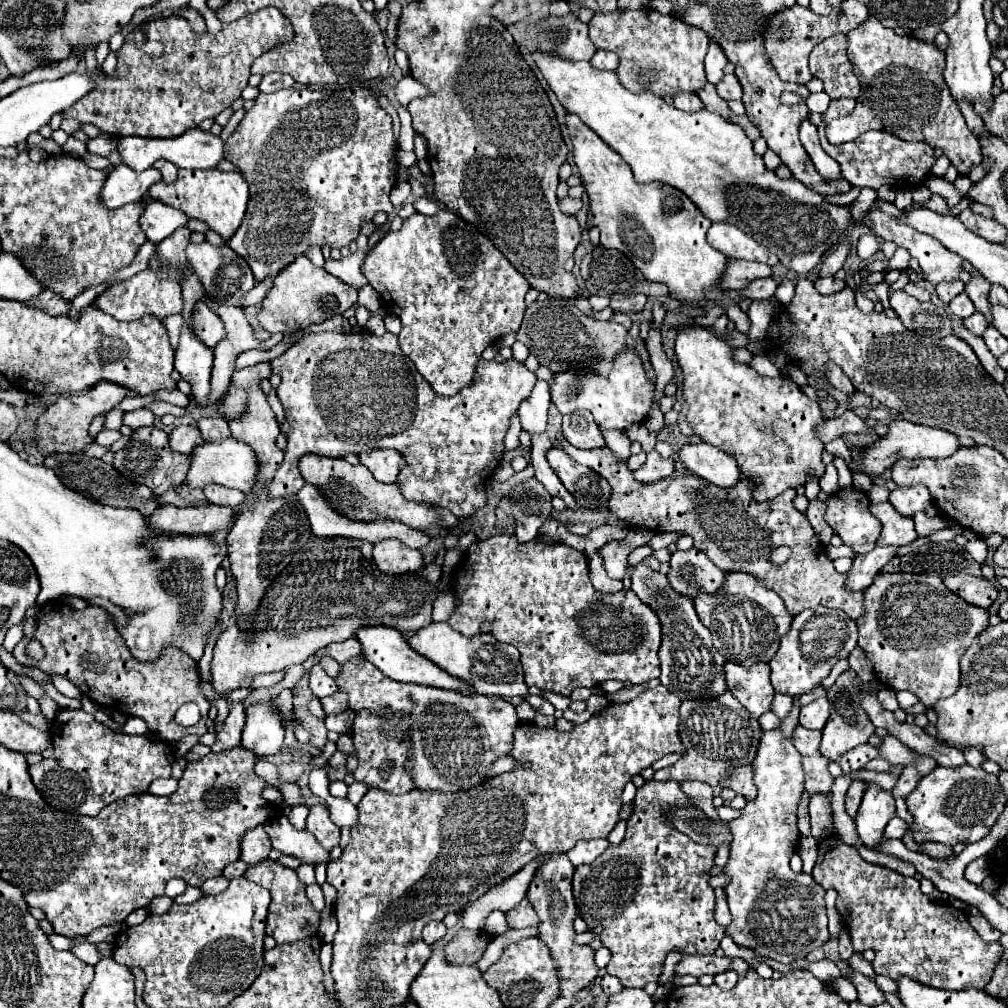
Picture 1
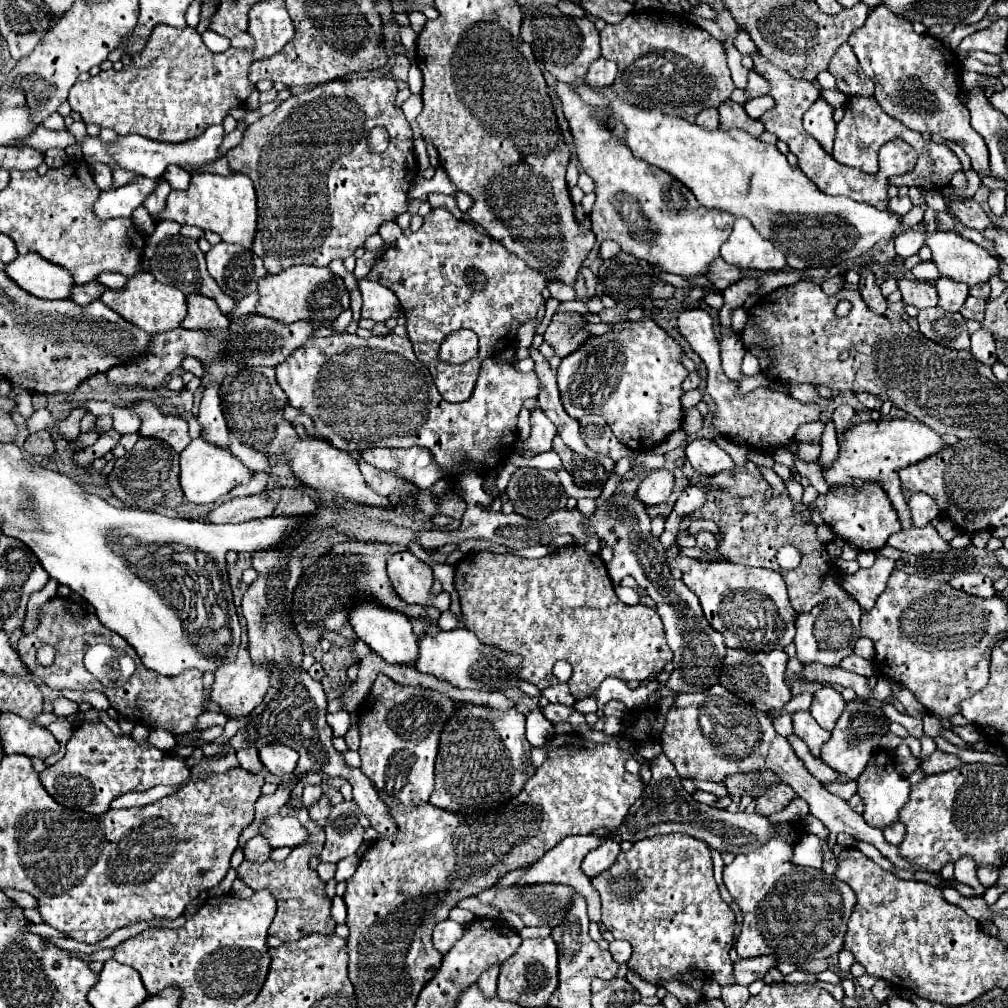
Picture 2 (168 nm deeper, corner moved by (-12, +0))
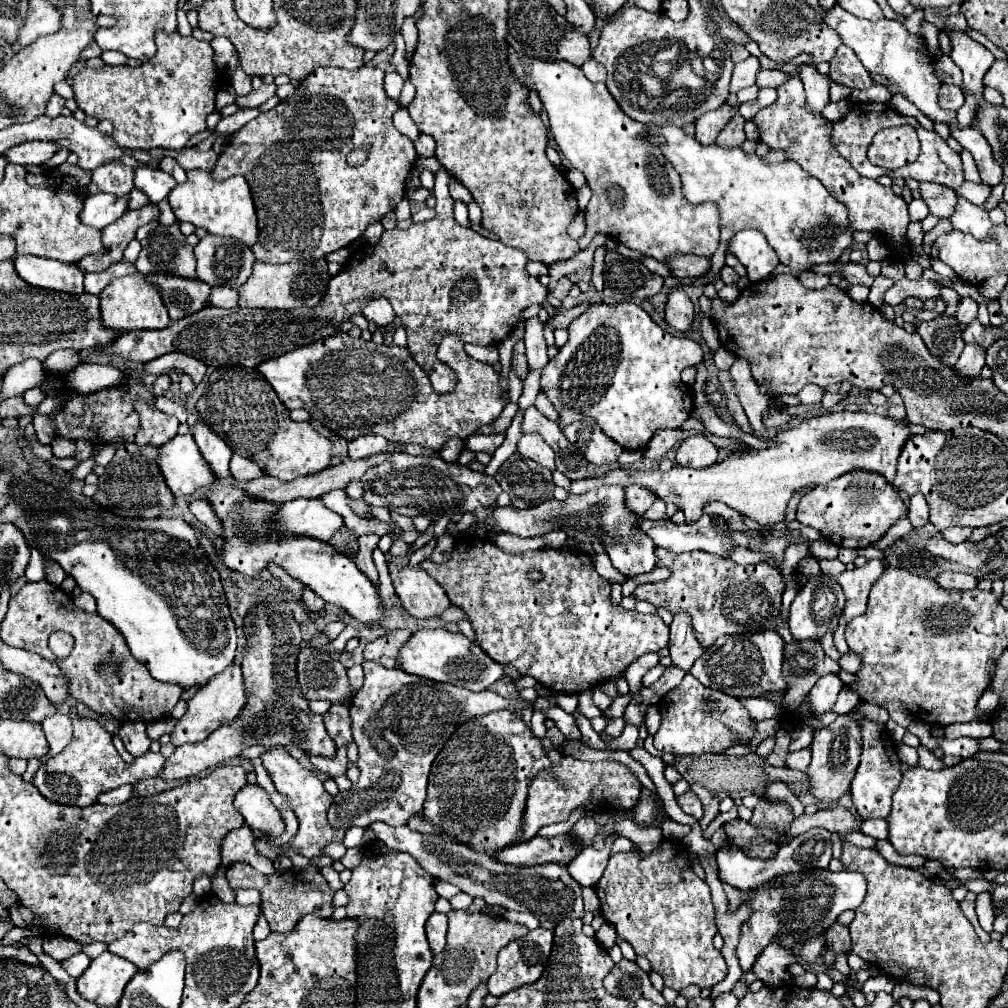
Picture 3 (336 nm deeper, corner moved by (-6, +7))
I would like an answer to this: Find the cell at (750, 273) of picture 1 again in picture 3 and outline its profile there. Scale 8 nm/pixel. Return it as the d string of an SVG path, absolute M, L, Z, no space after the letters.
M674 254L668 262L670 270L678 278L696 278L710 272L712 258L694 256L694 254Z

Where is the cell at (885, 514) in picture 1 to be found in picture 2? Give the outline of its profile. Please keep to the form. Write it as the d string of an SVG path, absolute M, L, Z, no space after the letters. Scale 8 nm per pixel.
M934 525L928 527L910 527L906 531L898 531L888 539L888 545L906 553L928 553L928 551L940 551L946 553L950 549L950 545L938 535L938 531L934 529Z

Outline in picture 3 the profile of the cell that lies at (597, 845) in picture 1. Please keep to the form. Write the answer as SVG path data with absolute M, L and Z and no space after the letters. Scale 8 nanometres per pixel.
M606 840L600 850L596 850L594 846L582 850L582 852L568 864L570 876L572 876L580 886L594 886L594 884L600 880L606 864L608 864L608 860L610 860L610 852L612 852L612 842L610 842L610 840Z

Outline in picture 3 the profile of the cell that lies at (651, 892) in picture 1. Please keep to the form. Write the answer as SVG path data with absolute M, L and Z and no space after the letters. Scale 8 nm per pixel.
M662 840L658 848L648 854L640 852L638 846L630 852L612 854L594 890L606 922L616 928L616 934L626 940L638 956L650 960L652 970L664 978L666 986L674 990L690 984L712 988L726 978L726 962L712 944L718 928L710 888L694 874L682 844Z

